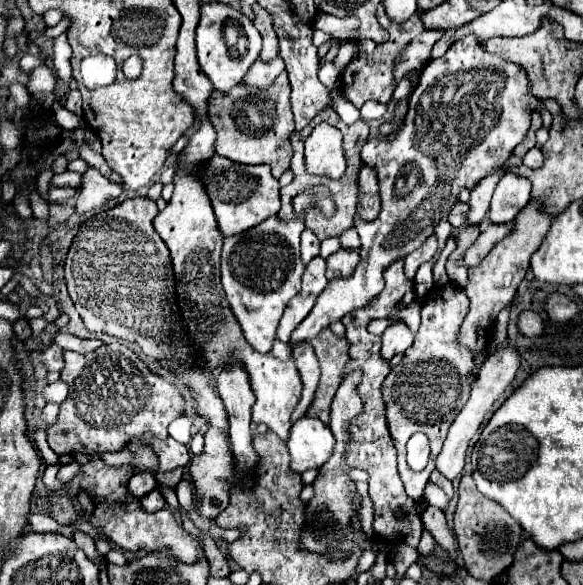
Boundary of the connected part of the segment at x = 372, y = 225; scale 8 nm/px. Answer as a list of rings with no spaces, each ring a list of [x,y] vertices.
[[[474,34],[454,42],[450,50],[436,60],[430,60],[422,72],[418,86],[414,88],[408,100],[408,116],[402,130],[394,140],[368,140],[362,148],[364,164],[376,168],[380,182],[380,198],[382,210],[374,222],[356,222],[360,234],[360,264],[350,278],[332,280],[326,290],[318,296],[312,312],[304,318],[304,322],[290,336],[290,350],[302,340],[318,336],[330,324],[342,320],[344,314],[358,310],[384,288],[382,272],[392,262],[408,256],[416,248],[420,248],[426,238],[434,234],[436,224],[442,218],[448,218],[452,206],[458,202],[458,194],[464,188],[474,188],[484,176],[492,174],[496,168],[504,164],[504,160],[512,154],[512,150],[522,142],[528,126],[530,112],[536,108],[536,98],[528,92],[526,72],[512,62],[506,62],[500,56],[488,54],[482,50]]]

